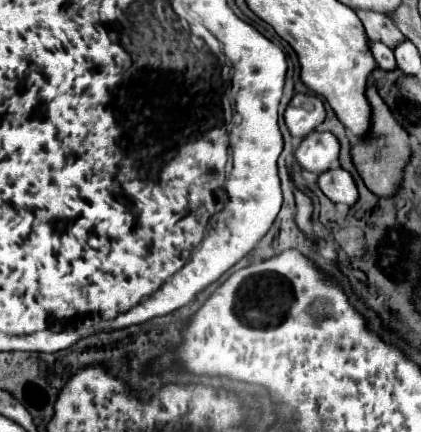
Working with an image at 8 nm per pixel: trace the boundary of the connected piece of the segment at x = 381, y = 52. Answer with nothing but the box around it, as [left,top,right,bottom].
[370,41,398,71]

